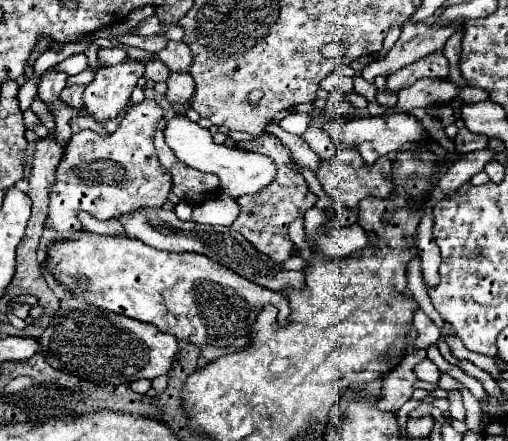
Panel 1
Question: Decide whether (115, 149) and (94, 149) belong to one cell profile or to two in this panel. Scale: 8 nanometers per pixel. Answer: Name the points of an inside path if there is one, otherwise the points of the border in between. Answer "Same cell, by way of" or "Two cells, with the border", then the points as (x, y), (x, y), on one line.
Same cell, by way of (105, 147)

